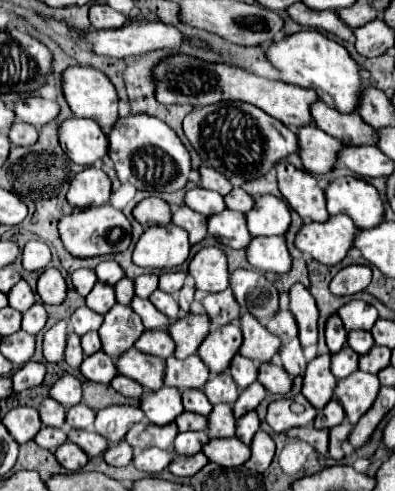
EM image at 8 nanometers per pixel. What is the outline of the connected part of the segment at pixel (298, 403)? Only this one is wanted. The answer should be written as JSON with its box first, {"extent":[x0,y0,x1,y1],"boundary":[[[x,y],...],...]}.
{"extent":[267,394,317,432],"boundary":[[[297,394],[295,398],[281,398],[269,404],[267,410],[267,424],[275,432],[287,432],[291,428],[307,426],[315,420],[317,410],[307,402],[303,394]]]}

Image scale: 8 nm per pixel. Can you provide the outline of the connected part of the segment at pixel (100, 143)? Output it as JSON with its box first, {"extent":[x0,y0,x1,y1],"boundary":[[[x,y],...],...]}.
{"extent":[59,118,107,166],"boundary":[[[87,118],[65,120],[59,130],[59,140],[67,156],[81,166],[93,166],[103,156],[107,156],[107,136],[99,124]]]}

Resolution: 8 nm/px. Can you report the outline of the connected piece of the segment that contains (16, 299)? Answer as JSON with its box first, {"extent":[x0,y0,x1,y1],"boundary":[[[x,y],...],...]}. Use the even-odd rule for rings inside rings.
{"extent":[9,280,35,312],"boundary":[[[19,280],[19,284],[15,284],[15,288],[11,288],[11,292],[9,292],[9,306],[19,312],[25,312],[33,304],[35,304],[33,290],[29,288],[29,284],[25,280]]]}

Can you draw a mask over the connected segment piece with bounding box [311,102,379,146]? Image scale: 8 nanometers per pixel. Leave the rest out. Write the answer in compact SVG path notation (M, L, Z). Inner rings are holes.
M315 102L311 114L321 130L343 140L345 146L375 146L379 140L377 130L367 126L359 114L339 114L323 102Z

